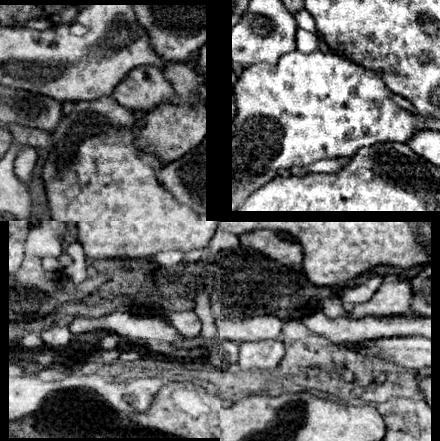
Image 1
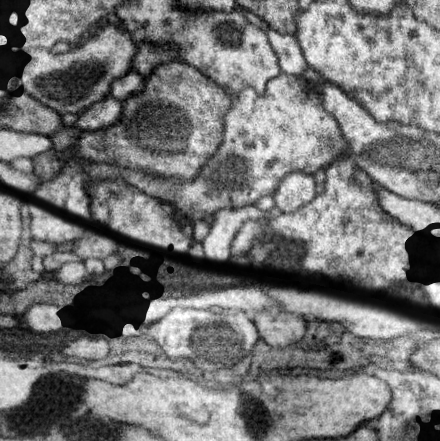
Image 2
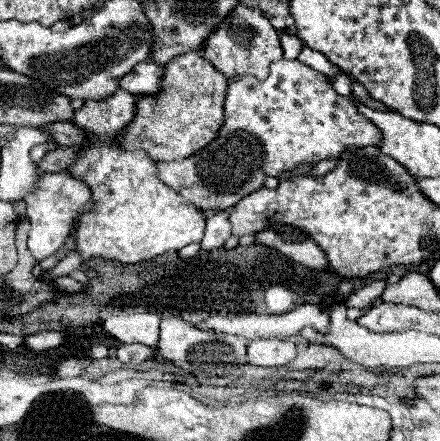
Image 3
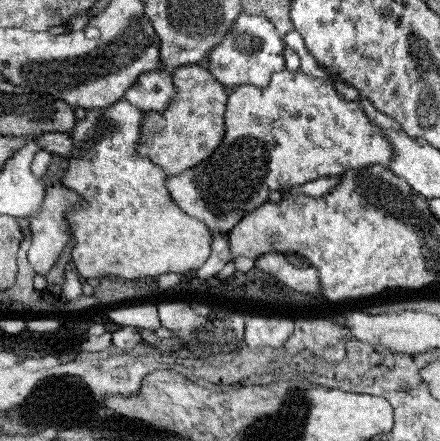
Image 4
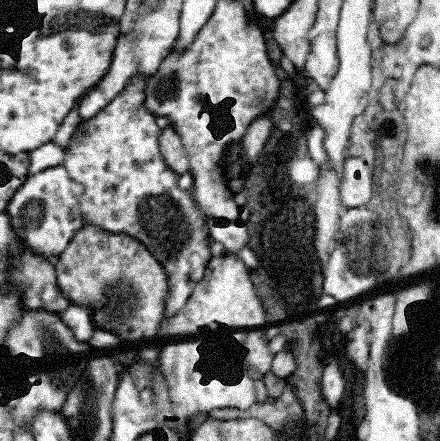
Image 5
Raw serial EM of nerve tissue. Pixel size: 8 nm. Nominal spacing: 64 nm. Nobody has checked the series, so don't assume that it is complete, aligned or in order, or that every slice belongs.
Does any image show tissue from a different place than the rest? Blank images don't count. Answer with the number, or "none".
none

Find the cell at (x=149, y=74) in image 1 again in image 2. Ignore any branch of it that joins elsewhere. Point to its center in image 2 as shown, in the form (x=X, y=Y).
(x=132, y=84)

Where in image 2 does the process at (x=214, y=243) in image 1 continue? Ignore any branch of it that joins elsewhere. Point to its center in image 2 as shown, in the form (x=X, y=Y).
(x=217, y=248)

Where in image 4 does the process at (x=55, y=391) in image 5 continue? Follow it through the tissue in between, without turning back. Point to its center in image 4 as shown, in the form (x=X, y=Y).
(x=93, y=68)

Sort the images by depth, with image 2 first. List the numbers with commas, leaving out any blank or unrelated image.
2, 5, 3, 4, 1

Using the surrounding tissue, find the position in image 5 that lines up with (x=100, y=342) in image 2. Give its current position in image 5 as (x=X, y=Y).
(x=353, y=329)

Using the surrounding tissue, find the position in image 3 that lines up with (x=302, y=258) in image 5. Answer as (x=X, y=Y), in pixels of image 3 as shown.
(x=194, y=300)

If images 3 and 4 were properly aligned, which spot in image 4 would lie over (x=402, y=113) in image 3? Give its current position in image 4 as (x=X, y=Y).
(x=403, y=127)

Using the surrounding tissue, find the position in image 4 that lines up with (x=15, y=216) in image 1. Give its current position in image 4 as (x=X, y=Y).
(x=31, y=222)

